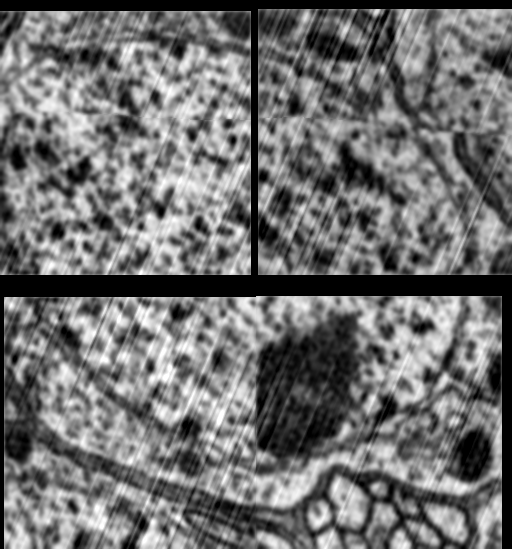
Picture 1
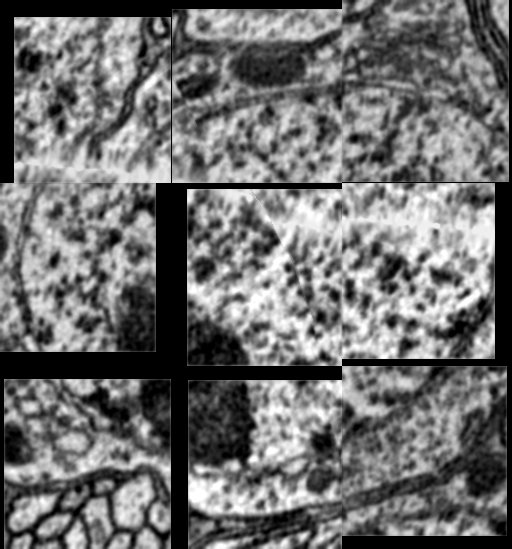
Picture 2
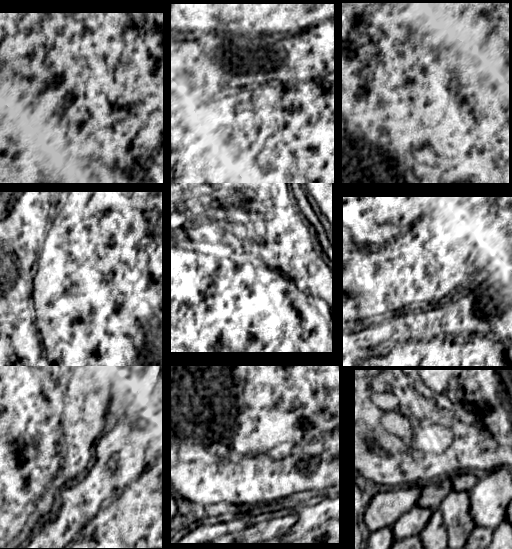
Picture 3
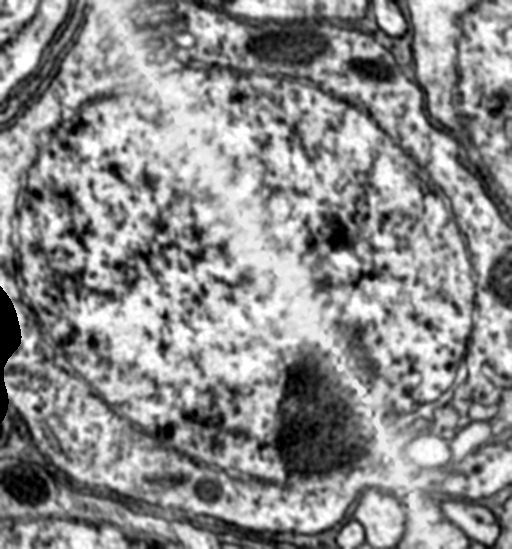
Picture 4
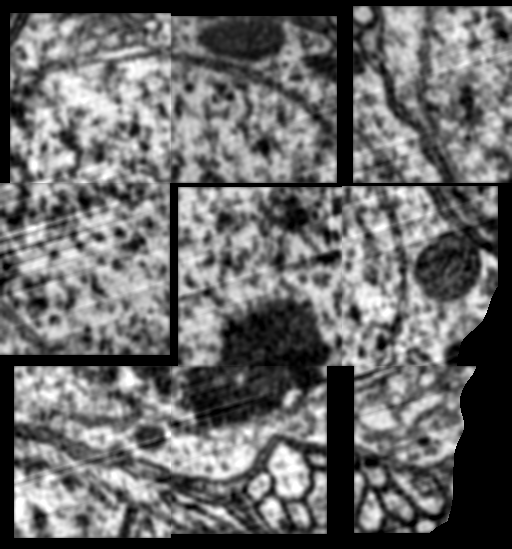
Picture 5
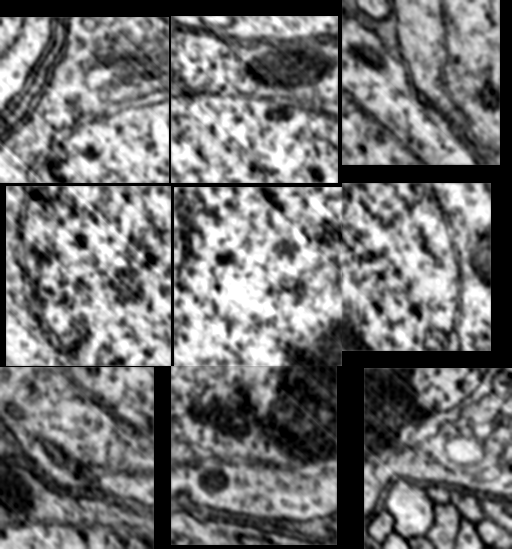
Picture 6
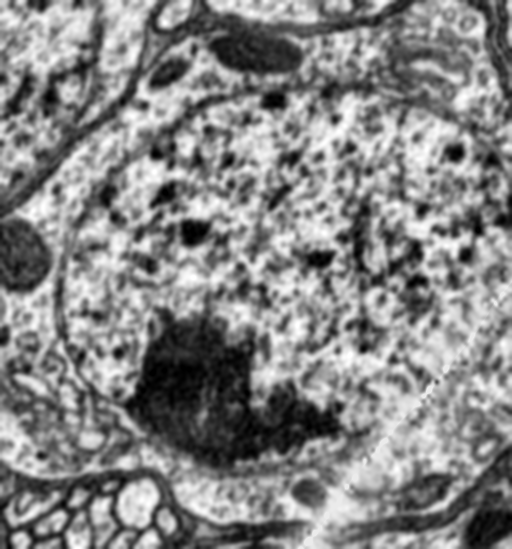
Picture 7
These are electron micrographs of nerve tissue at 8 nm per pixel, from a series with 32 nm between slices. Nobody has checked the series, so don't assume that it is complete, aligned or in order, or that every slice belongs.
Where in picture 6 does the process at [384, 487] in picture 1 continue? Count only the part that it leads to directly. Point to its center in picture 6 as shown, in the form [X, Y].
[438, 494]

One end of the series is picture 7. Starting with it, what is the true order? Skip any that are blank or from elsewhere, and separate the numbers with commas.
7, 6, 5, 4, 3, 2, 1

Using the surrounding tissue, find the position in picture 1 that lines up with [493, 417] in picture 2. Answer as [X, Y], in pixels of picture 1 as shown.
[12, 383]

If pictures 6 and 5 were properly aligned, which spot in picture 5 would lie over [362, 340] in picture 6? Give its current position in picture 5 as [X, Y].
[320, 340]

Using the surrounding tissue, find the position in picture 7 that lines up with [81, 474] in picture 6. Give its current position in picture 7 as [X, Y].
[414, 505]

